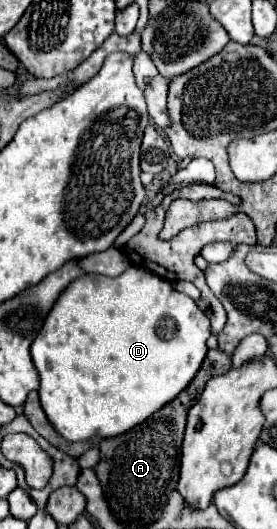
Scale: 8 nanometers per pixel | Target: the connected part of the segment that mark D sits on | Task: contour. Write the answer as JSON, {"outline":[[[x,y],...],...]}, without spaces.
{"outline":[[[130,266],[128,270],[124,270],[120,276],[116,278],[108,278],[108,276],[95,276],[94,274],[84,274],[82,278],[76,278],[74,282],[70,282],[70,286],[66,286],[66,290],[62,290],[62,294],[58,296],[58,302],[52,306],[50,314],[44,320],[44,326],[40,328],[38,336],[34,338],[30,352],[32,352],[32,360],[34,366],[40,374],[40,404],[48,416],[48,420],[52,422],[52,426],[58,430],[60,436],[64,436],[70,442],[78,442],[78,440],[86,440],[90,436],[100,436],[100,438],[108,438],[108,436],[118,436],[126,430],[130,430],[132,426],[144,422],[148,416],[152,416],[156,410],[160,410],[164,404],[168,404],[170,400],[174,400],[188,384],[190,380],[196,376],[208,346],[206,340],[210,338],[212,330],[210,330],[210,320],[206,318],[206,314],[196,306],[196,302],[174,290],[170,282],[162,280],[160,276],[138,268],[138,266]]]}

